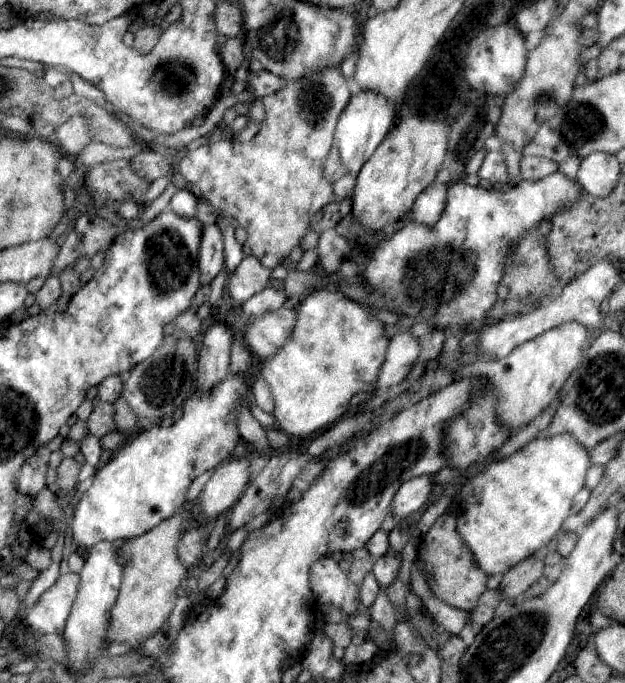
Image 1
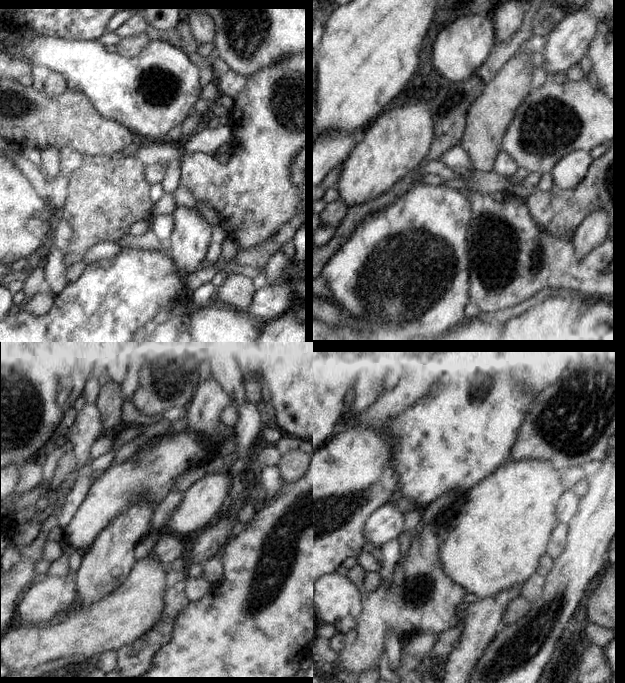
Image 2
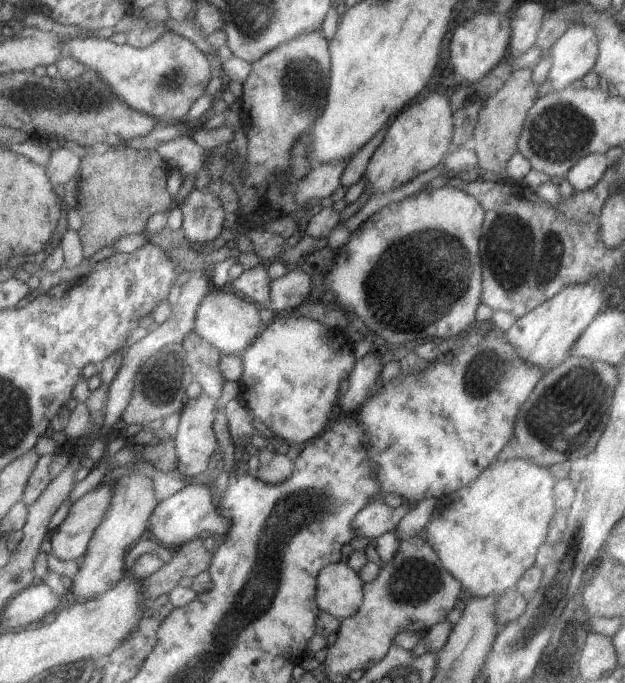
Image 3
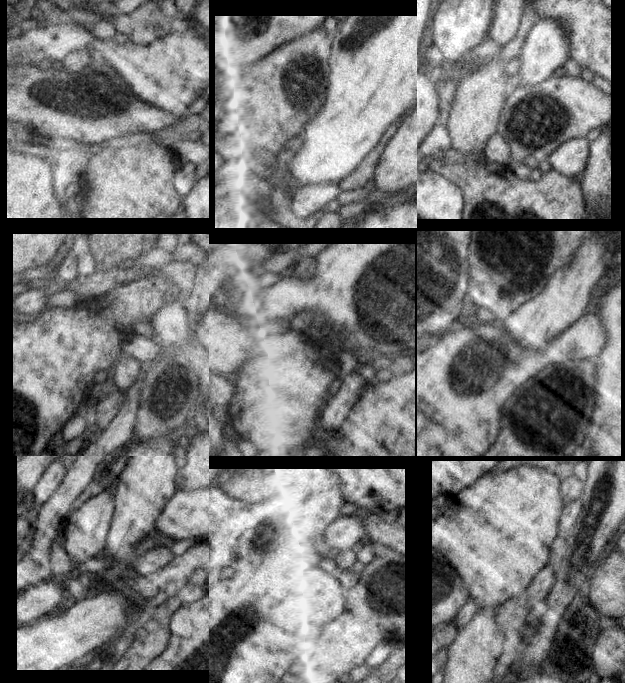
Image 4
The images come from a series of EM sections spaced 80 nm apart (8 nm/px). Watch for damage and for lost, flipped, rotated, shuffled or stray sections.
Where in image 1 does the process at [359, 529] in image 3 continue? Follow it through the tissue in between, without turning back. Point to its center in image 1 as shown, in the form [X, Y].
[409, 500]

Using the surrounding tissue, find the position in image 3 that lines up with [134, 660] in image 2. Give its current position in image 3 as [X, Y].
[126, 666]

